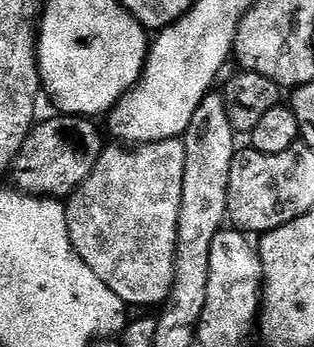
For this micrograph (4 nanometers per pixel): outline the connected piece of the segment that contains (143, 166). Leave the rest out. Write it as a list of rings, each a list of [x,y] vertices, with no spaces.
[[[169,138],[168,140],[154,142],[151,146],[135,149],[130,153],[134,154],[121,154],[120,151],[110,150],[110,148],[103,149],[102,155],[98,157],[96,168],[92,168],[88,180],[84,180],[84,184],[80,184],[77,192],[70,195],[68,201],[65,203],[68,236],[72,240],[76,252],[84,260],[84,264],[88,264],[88,268],[92,268],[92,272],[96,272],[96,276],[100,276],[100,280],[104,280],[104,284],[108,284],[108,288],[112,288],[112,292],[116,292],[116,296],[120,296],[120,300],[124,300],[127,307],[161,307],[166,299],[170,297],[170,293],[174,287],[174,265],[176,264],[176,244],[178,243],[180,200],[184,192],[184,144],[182,143],[182,138]]]

